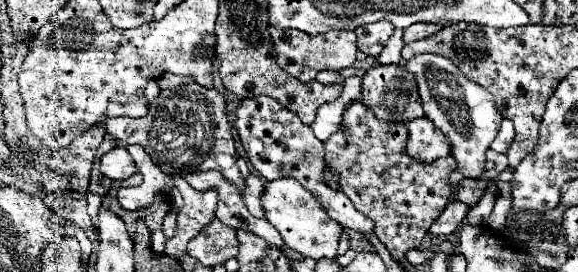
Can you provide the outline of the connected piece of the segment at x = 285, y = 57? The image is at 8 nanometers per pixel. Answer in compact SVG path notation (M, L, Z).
M269 26L269 32L273 36L273 44L277 50L277 64L299 78L301 82L315 80L317 72L321 70L341 70L349 68L355 62L357 54L357 36L354 31L350 30L331 30L327 34L317 34L309 36L301 30L277 30Z

